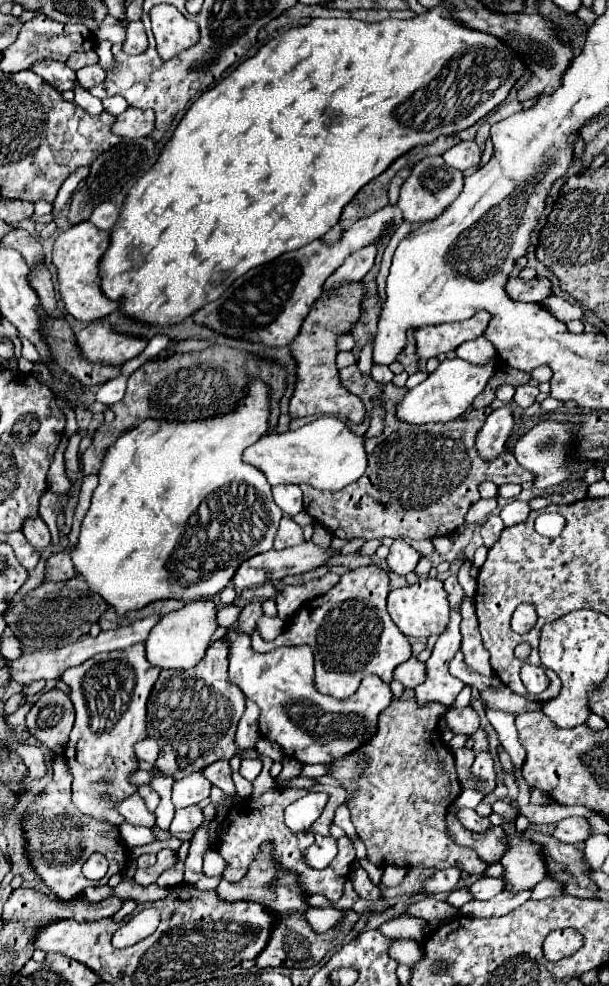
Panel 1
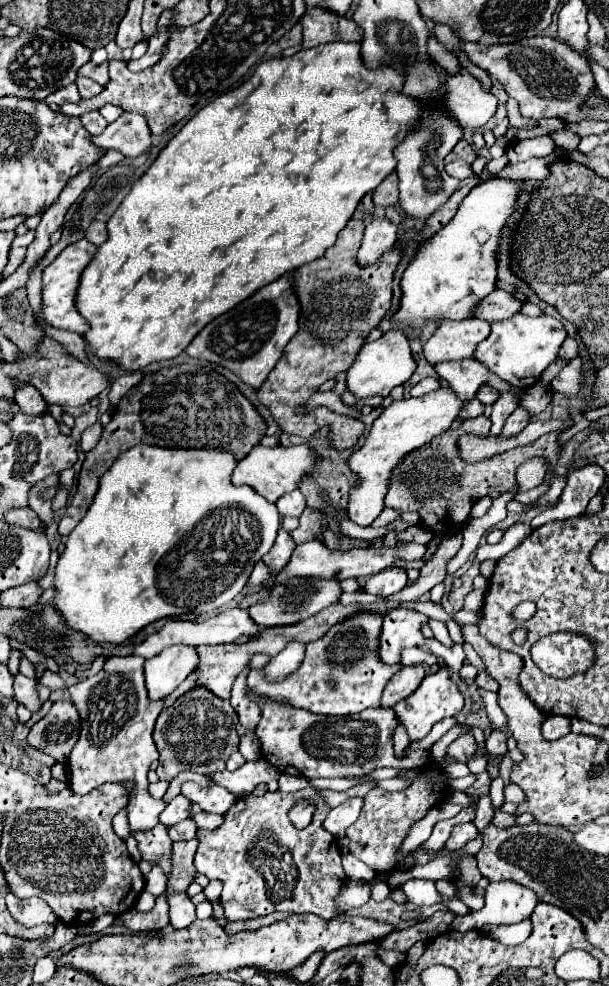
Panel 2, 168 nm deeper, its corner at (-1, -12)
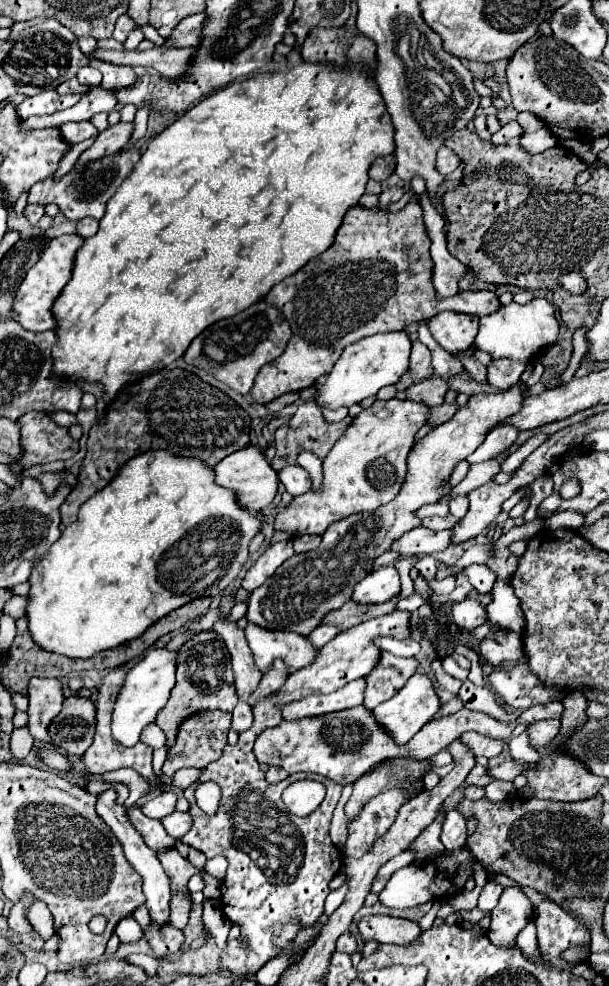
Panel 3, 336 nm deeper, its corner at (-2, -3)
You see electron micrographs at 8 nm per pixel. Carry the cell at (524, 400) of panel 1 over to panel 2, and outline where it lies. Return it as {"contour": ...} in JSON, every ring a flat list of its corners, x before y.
{"contour":[[517,406,515,412,507,418,501,434,503,434,503,436,513,436,513,434,521,432,521,430,531,422,531,418,533,418,533,416,531,416,523,406]]}

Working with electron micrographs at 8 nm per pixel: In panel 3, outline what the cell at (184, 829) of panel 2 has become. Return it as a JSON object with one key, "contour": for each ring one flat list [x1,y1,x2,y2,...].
{"contour":[[174,811,170,813,168,817,162,819,162,825,166,829,166,833,174,839,180,839,180,835,188,833,190,825,192,825,192,817,188,813,180,813,180,811]]}

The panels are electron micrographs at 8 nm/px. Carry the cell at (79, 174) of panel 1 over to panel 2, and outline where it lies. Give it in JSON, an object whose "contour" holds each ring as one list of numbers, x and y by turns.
{"contour":[[108,150,104,156,102,156,97,162,97,166,100,169,108,168,115,164,120,164,125,159,125,156,117,150]]}

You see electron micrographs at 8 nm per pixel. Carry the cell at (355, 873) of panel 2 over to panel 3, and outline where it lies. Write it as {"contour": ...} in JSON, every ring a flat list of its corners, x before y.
{"contour":[[346,885,340,887,338,891,332,891,332,893,326,897,326,903,324,903,324,913,326,913,326,915,332,915,332,913,334,913,334,909,342,903,344,893,346,893]]}

